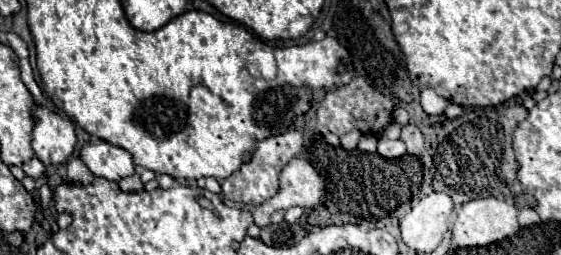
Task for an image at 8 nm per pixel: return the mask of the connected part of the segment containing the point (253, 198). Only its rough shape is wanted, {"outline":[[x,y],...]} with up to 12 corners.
{"outline":[[297,131],[257,143],[249,163],[227,177],[225,197],[261,205],[277,173],[301,153]]}

